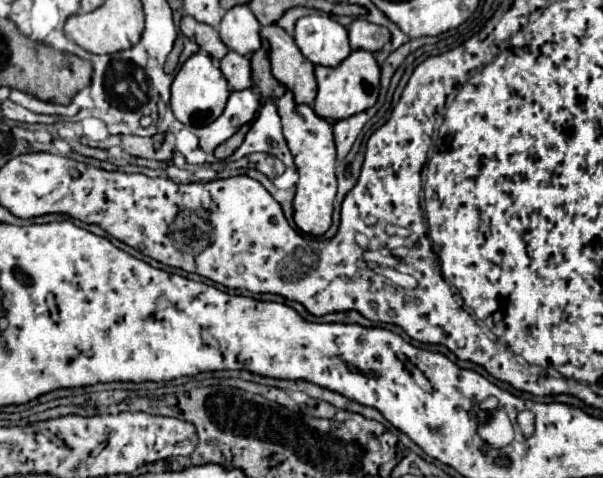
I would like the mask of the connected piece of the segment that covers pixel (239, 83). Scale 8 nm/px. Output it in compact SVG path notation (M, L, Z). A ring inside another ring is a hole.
M229 52L221 62L219 68L223 76L227 78L231 90L245 90L251 88L251 66L249 58L241 56L237 52Z

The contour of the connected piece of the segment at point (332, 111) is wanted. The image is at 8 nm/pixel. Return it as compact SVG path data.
M355 50L351 52L339 66L335 68L325 68L325 66L315 66L315 76L319 84L319 92L315 98L313 110L329 120L337 122L343 118L349 118L357 112L363 112L371 108L377 102L379 94L379 64L375 62L373 54L367 50Z

